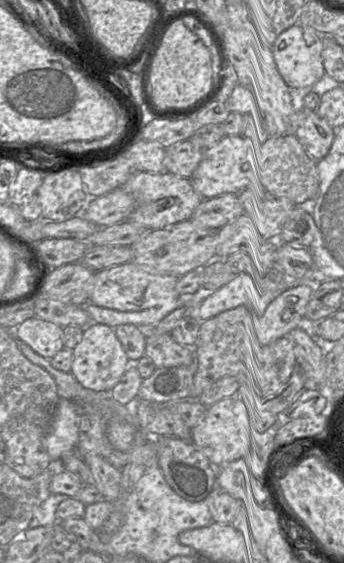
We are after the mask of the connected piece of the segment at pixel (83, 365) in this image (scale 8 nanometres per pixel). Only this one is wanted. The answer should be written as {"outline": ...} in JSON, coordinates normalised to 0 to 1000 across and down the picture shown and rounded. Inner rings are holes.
{"outline":[[[262,574],[235,606],[209,620],[203,663],[253,691],[279,696],[320,696],[381,647],[334,586],[302,575]]]}

